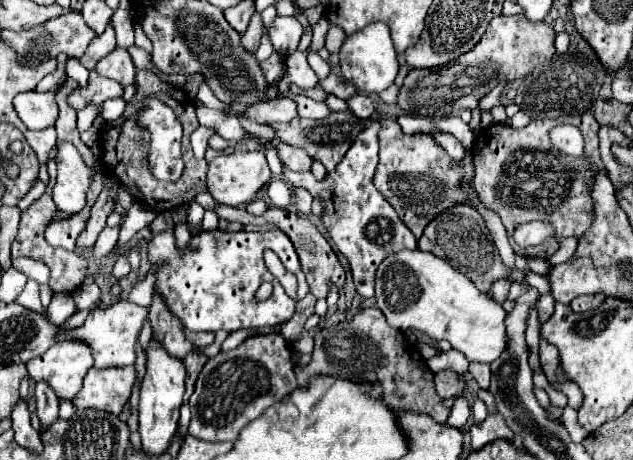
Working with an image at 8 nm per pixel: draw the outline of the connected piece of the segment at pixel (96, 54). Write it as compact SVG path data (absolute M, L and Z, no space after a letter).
M110 20L108 26L106 26L106 30L104 30L104 34L98 36L98 38L94 38L94 40L88 44L84 56L80 58L80 64L82 64L84 68L92 70L92 68L96 66L96 62L102 58L102 54L112 52L114 48L116 48L116 34L114 34L114 26L112 26L112 20Z

